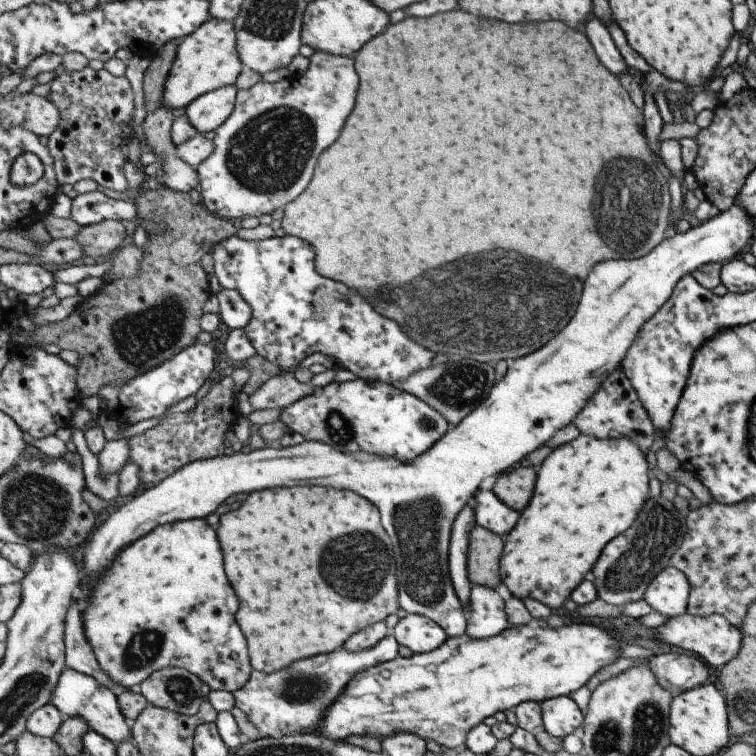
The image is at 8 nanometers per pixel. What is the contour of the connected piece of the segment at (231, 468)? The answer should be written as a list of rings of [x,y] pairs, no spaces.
[[[733,202],[733,204],[731,204],[727,210],[719,211],[717,216],[709,218],[709,220],[706,220],[705,223],[702,222],[699,226],[695,226],[695,228],[689,228],[689,230],[683,232],[683,234],[675,234],[675,236],[671,238],[661,240],[661,242],[659,242],[657,246],[653,248],[653,251],[649,250],[649,253],[645,254],[645,256],[635,259],[619,259],[609,260],[609,262],[601,262],[601,266],[597,266],[597,270],[593,270],[593,274],[589,274],[589,290],[585,290],[585,294],[583,294],[583,300],[581,300],[581,306],[579,306],[579,312],[577,312],[577,316],[573,318],[573,322],[571,322],[571,324],[569,324],[569,326],[567,326],[567,328],[565,328],[565,330],[563,330],[563,332],[561,332],[557,338],[553,338],[553,342],[549,342],[549,346],[543,346],[543,348],[541,348],[541,350],[537,350],[535,354],[529,354],[529,356],[525,356],[525,358],[519,358],[519,360],[517,360],[517,362],[515,362],[515,364],[509,368],[507,376],[505,376],[503,380],[499,380],[499,382],[497,382],[496,386],[493,388],[493,390],[491,390],[489,398],[487,398],[487,400],[485,400],[483,404],[477,408],[477,410],[475,410],[472,414],[469,414],[469,416],[467,416],[458,426],[451,427],[449,433],[440,442],[437,442],[436,445],[434,445],[433,448],[431,448],[431,450],[429,450],[427,453],[421,454],[419,458],[413,458],[413,460],[409,460],[409,462],[403,462],[403,460],[397,460],[397,458],[393,458],[393,456],[373,456],[373,454],[365,454],[365,452],[347,454],[345,452],[341,452],[338,448],[329,446],[325,444],[325,442],[319,441],[304,441],[299,445],[289,446],[286,448],[282,448],[274,444],[268,448],[255,450],[254,452],[239,452],[232,455],[226,454],[225,456],[221,457],[197,460],[196,462],[185,466],[184,469],[177,470],[176,474],[165,478],[164,482],[161,482],[155,486],[147,487],[143,494],[133,498],[130,502],[127,502],[127,504],[121,506],[119,509],[112,511],[109,518],[107,518],[107,520],[105,520],[105,522],[103,522],[103,524],[101,524],[101,526],[95,530],[95,534],[93,534],[93,536],[89,538],[89,542],[83,546],[83,578],[77,594],[77,600],[83,607],[82,611],[85,612],[84,608],[89,606],[89,602],[91,602],[91,600],[94,600],[97,584],[99,584],[99,580],[101,580],[101,578],[105,578],[105,574],[109,572],[109,568],[111,568],[113,560],[115,560],[115,556],[117,556],[117,552],[119,552],[119,550],[123,552],[123,548],[127,548],[129,544],[133,544],[133,542],[135,542],[135,540],[139,540],[141,536],[149,534],[149,532],[151,532],[151,530],[155,530],[157,526],[163,526],[163,524],[173,524],[173,522],[197,518],[207,518],[209,514],[213,514],[213,512],[215,513],[215,510],[217,510],[217,508],[219,508],[219,506],[221,506],[221,504],[223,504],[227,498],[231,498],[231,496],[237,496],[237,494],[243,494],[243,492],[249,495],[250,493],[266,490],[267,488],[323,486],[332,487],[335,489],[353,490],[353,492],[357,492],[357,494],[360,496],[363,496],[370,502],[373,502],[373,505],[377,506],[377,508],[381,510],[381,516],[383,516],[383,522],[385,522],[385,530],[387,530],[387,532],[389,532],[389,536],[393,538],[393,550],[395,552],[395,562],[397,566],[398,579],[400,582],[400,606],[407,613],[424,615],[428,618],[431,618],[433,621],[437,622],[437,624],[439,624],[443,630],[445,630],[445,634],[447,634],[449,638],[459,638],[463,636],[463,634],[466,634],[466,631],[468,630],[468,612],[464,609],[465,606],[457,595],[456,588],[453,585],[452,575],[450,574],[450,543],[453,524],[455,524],[457,521],[457,516],[459,516],[461,510],[464,510],[465,506],[473,503],[473,500],[476,498],[476,495],[479,493],[479,491],[487,486],[487,482],[493,477],[497,478],[499,475],[513,469],[515,464],[519,465],[519,462],[521,462],[523,458],[526,459],[527,456],[533,452],[533,450],[537,450],[537,448],[541,448],[543,444],[547,444],[547,442],[549,442],[549,440],[551,440],[551,438],[553,438],[553,436],[555,436],[555,434],[557,434],[561,428],[565,429],[565,426],[570,426],[573,422],[575,422],[577,414],[579,414],[579,412],[585,408],[587,403],[592,399],[593,394],[597,393],[597,390],[603,385],[601,382],[603,382],[603,380],[609,376],[609,372],[611,372],[611,370],[615,370],[619,362],[624,361],[623,356],[625,356],[627,348],[631,346],[633,338],[637,336],[639,328],[644,326],[644,323],[649,321],[649,318],[651,318],[653,314],[657,313],[657,310],[661,308],[663,302],[667,301],[667,298],[671,295],[671,292],[673,291],[673,288],[675,288],[677,282],[683,276],[693,273],[699,266],[703,266],[707,263],[723,264],[725,263],[725,260],[733,259],[737,252],[739,252],[741,248],[745,247],[747,240],[749,240],[749,238],[751,238],[753,235],[754,228],[755,224],[753,224],[753,220],[749,218],[749,214],[747,214],[747,212],[745,212],[745,210],[743,210],[743,208],[741,208],[737,202]]]

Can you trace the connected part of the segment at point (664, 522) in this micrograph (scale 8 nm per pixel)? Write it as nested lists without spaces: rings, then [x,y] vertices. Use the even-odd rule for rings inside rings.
[[[664,496],[647,498],[643,506],[645,510],[641,510],[637,522],[633,522],[633,526],[629,526],[629,530],[625,530],[621,538],[613,538],[613,542],[604,547],[599,560],[592,567],[589,577],[595,584],[596,597],[609,606],[621,607],[644,597],[649,582],[663,568],[670,566],[669,560],[681,544],[683,534],[687,530],[685,518]]]

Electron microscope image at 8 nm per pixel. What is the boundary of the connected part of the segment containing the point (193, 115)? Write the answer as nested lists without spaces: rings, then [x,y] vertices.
[[[234,84],[223,86],[197,98],[197,101],[194,101],[183,114],[201,134],[215,132],[228,122],[235,109],[237,96],[238,90]]]

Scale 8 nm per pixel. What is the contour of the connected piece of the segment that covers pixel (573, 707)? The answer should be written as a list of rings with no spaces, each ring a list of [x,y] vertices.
[[[569,695],[541,702],[544,728],[556,738],[569,734],[580,736],[584,728],[585,713]]]

